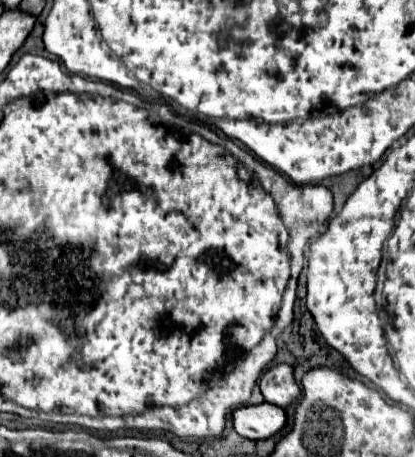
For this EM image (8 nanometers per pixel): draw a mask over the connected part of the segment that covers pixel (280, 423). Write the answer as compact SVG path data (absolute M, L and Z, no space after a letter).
M261 403L233 411L233 427L241 437L247 439L269 439L287 425L285 409Z

